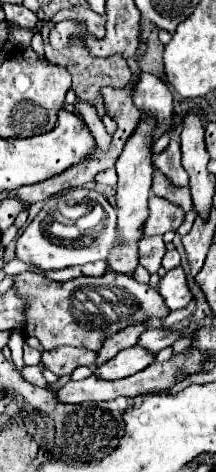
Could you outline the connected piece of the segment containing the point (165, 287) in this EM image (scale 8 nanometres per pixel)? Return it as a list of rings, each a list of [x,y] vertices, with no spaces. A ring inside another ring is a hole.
[[[181,266],[169,270],[161,278],[159,294],[165,298],[165,304],[171,310],[181,310],[181,308],[185,308],[189,304],[189,300],[193,298],[193,292],[191,292],[191,288],[187,284],[187,276],[185,276]]]

